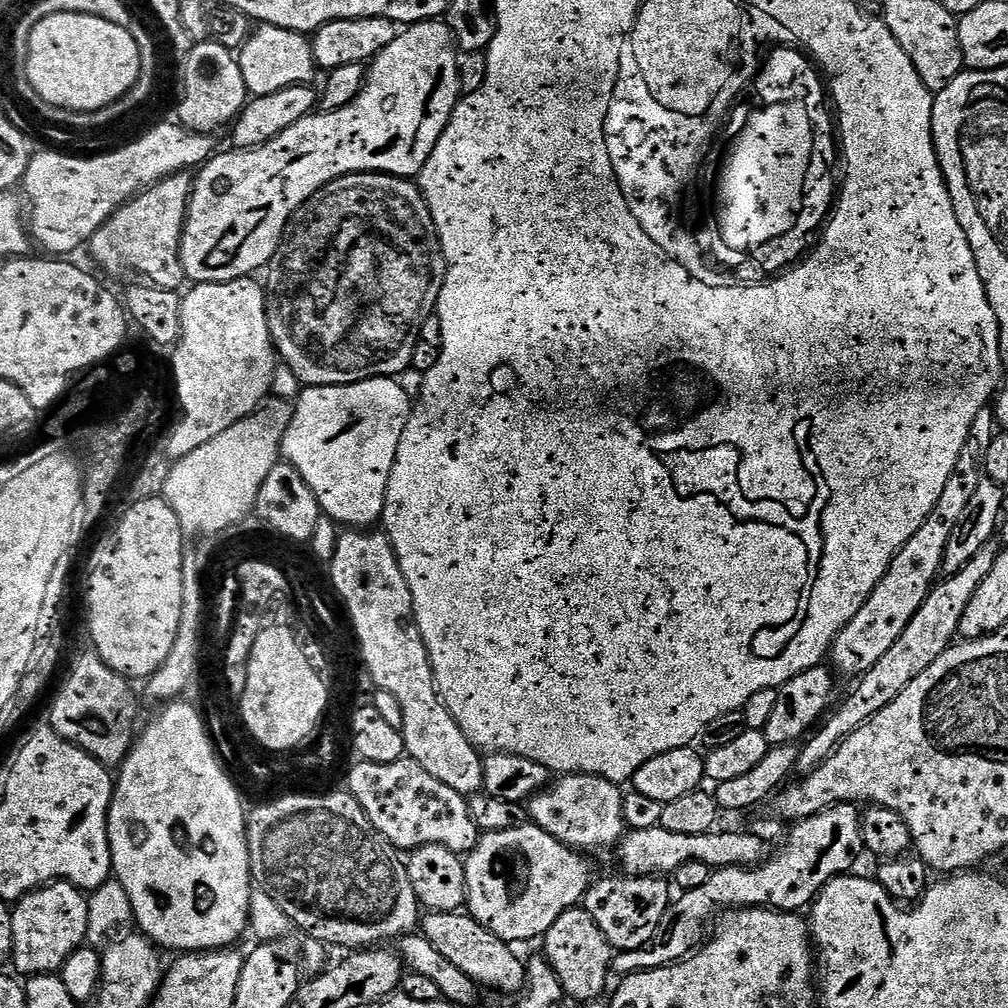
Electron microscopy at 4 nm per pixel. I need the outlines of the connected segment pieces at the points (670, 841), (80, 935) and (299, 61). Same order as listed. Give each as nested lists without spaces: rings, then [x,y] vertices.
[[[659,826],[638,830],[633,828],[625,831],[615,849],[616,856],[625,873],[629,876],[660,876],[661,874],[675,874],[678,866],[686,862],[702,862],[713,870],[717,868],[746,868],[759,866],[769,855],[770,848],[764,845],[760,836],[751,836],[744,832],[720,832],[713,830],[706,834],[673,834]]]
[[[55,880],[53,884],[34,889],[21,900],[15,901],[11,911],[13,948],[10,964],[17,968],[15,971],[21,977],[50,976],[59,973],[70,954],[85,947],[90,922],[88,896],[81,889],[67,884],[65,880]]]
[[[260,24],[253,31],[252,35],[248,37],[248,41],[238,50],[238,59],[242,66],[242,78],[246,78],[246,90],[249,97],[278,94],[278,90],[286,90],[295,84],[311,85],[312,79],[318,75],[311,39],[303,32],[282,30],[278,26],[270,26],[269,24]]]

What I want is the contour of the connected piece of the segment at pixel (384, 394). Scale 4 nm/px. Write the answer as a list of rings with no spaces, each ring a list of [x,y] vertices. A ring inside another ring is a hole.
[[[379,376],[378,378],[363,380],[357,384],[335,384],[334,386],[318,386],[317,388],[308,386],[303,389],[304,393],[297,400],[294,400],[292,420],[288,424],[282,445],[283,459],[287,463],[293,464],[298,470],[298,474],[302,474],[306,486],[310,486],[310,490],[318,498],[321,513],[330,517],[337,525],[347,526],[352,530],[368,530],[375,525],[372,524],[375,520],[377,523],[384,515],[386,486],[390,482],[390,470],[394,470],[394,458],[398,454],[398,442],[402,442],[402,430],[406,430],[406,422],[414,407],[413,397],[408,397],[407,390],[399,384],[400,382],[399,379],[391,376]]]

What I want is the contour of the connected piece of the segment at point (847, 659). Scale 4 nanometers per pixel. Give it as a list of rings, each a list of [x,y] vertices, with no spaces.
[[[991,407],[978,410],[978,418],[974,418],[974,426],[970,426],[970,434],[966,438],[966,446],[962,446],[962,454],[958,454],[958,463],[954,466],[954,474],[950,474],[950,479],[946,481],[946,487],[942,490],[942,495],[938,497],[938,502],[934,510],[930,510],[930,518],[918,526],[917,532],[910,537],[910,542],[898,550],[898,554],[890,562],[890,570],[874,586],[874,594],[862,602],[862,610],[846,622],[846,626],[834,638],[830,649],[830,664],[837,673],[844,676],[859,678],[863,676],[894,642],[898,642],[898,637],[902,630],[906,630],[910,618],[918,614],[918,606],[926,602],[928,591],[932,585],[937,583],[940,576],[940,567],[946,554],[946,542],[950,542],[950,533],[958,523],[958,518],[970,503],[970,497],[974,490],[978,490],[978,478],[982,474],[982,462],[986,449],[990,447],[990,442],[998,434],[998,421],[995,411]]]

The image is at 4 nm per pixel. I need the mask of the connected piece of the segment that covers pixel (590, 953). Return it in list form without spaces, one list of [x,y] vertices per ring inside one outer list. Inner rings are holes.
[[[583,906],[566,910],[542,937],[542,954],[554,968],[558,982],[564,987],[565,997],[576,1000],[596,1000],[608,984],[612,972],[614,949],[598,930],[598,924]]]

